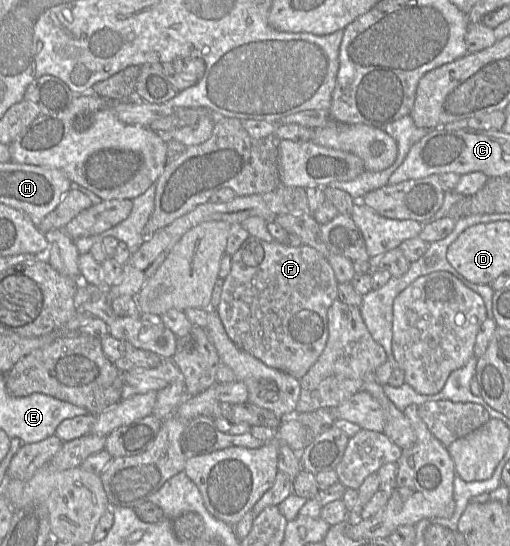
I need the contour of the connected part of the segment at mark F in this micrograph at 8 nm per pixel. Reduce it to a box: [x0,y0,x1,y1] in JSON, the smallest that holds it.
[216,235,338,378]

